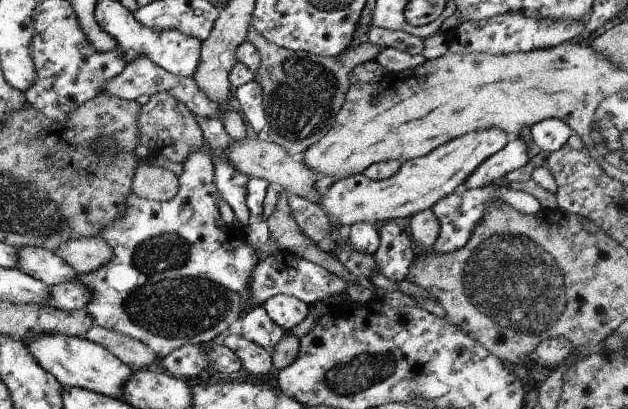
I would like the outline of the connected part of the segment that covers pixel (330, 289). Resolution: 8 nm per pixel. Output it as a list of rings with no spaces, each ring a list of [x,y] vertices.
[[[279,254],[274,257],[266,256],[252,270],[247,280],[247,304],[252,307],[262,306],[269,298],[276,295],[288,295],[296,297],[309,306],[314,306],[323,298],[345,294],[346,288],[351,282],[342,280],[339,276],[328,272],[326,268],[318,266],[305,258],[296,255]]]

